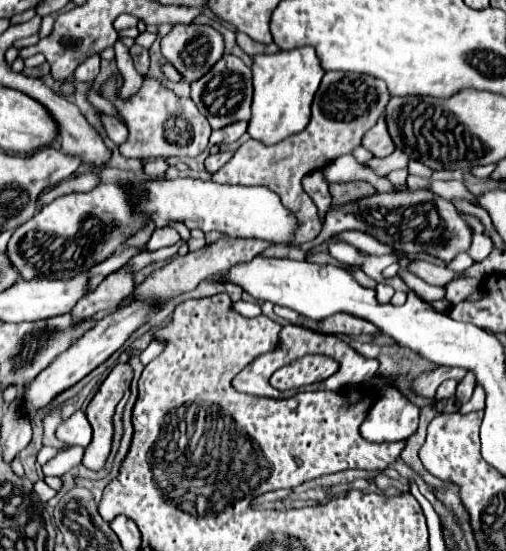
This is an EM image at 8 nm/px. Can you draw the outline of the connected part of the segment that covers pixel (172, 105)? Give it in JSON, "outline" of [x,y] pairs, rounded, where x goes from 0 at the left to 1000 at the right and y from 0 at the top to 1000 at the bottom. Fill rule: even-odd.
{"outline":[[[285,143],[281,162],[253,183],[233,180],[229,151],[213,147],[206,154],[206,176],[213,176],[241,205],[253,227],[253,256],[237,263],[241,285],[269,289],[324,289],[324,285],[387,285],[411,267],[415,252],[415,223],[391,201],[379,180],[356,180],[340,165],[324,162],[304,143]]]}

